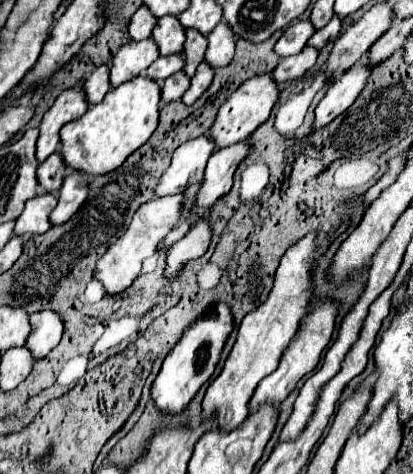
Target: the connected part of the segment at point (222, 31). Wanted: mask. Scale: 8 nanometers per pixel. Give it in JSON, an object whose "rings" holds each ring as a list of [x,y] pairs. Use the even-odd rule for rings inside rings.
{"rings":[[[217,24],[215,30],[207,36],[209,46],[205,52],[205,62],[211,68],[221,68],[227,66],[229,60],[233,60],[233,52],[235,52],[235,36],[229,32],[229,28],[225,28],[225,24]]]}

